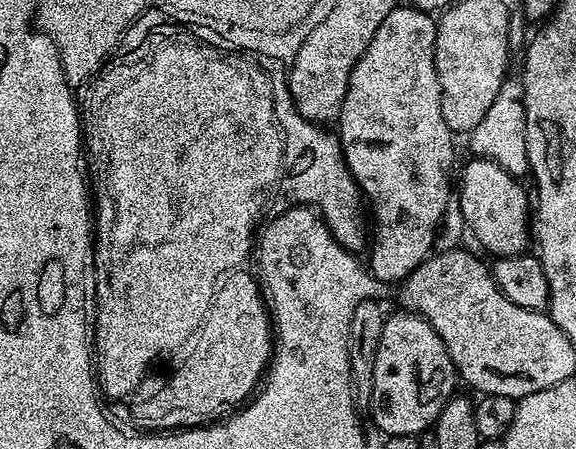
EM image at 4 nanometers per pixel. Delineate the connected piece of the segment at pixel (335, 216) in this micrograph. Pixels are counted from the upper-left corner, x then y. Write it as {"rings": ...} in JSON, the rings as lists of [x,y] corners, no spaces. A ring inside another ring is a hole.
{"rings":[[[285,74],[273,76],[274,112],[278,125],[282,129],[284,141],[306,141],[308,153],[304,155],[304,167],[298,171],[288,171],[288,177],[283,178],[280,190],[287,195],[294,205],[309,205],[317,210],[325,219],[332,237],[343,247],[355,253],[362,253],[368,247],[368,211],[364,206],[362,190],[348,169],[346,158],[342,152],[342,143],[333,130],[325,126],[309,123],[296,109],[290,96],[290,84]],[[296,135],[296,139],[292,139]],[[302,135],[302,137],[300,137]]]}

